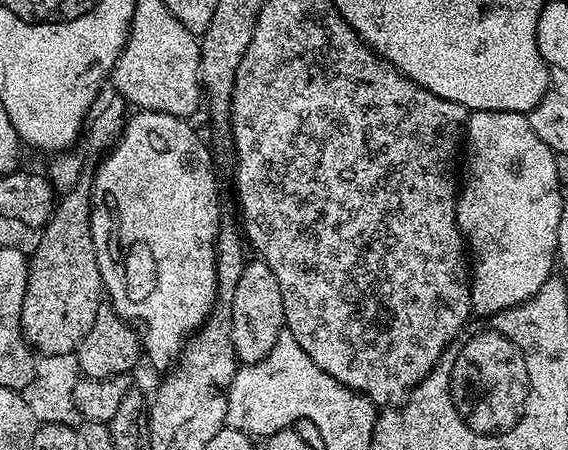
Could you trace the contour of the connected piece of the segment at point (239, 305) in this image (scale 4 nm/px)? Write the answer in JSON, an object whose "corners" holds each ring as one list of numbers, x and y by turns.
{"corners":[[252,258,245,263,242,274,238,278,238,286,234,286,234,294,230,301,231,344,234,346,237,361,245,364,257,364,270,352,280,334,284,330,284,311,282,310,282,290,278,290,278,278,259,258]]}

